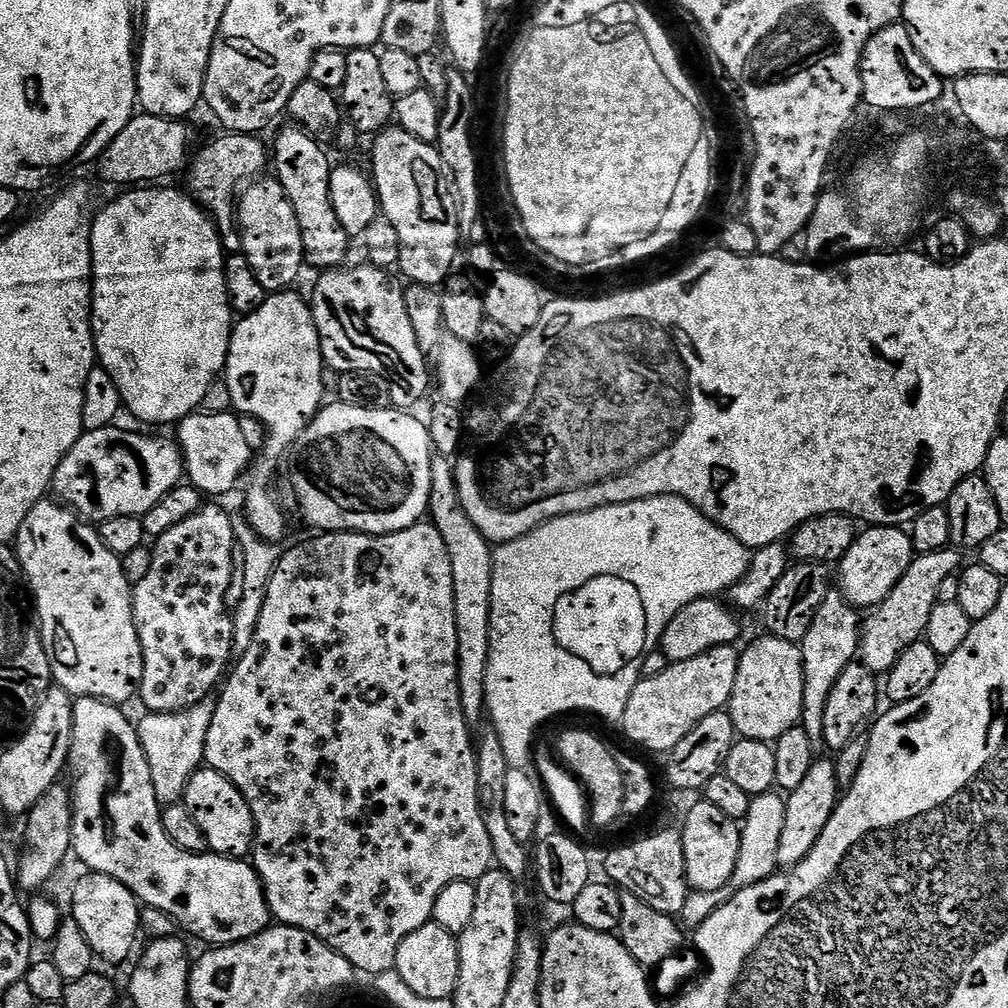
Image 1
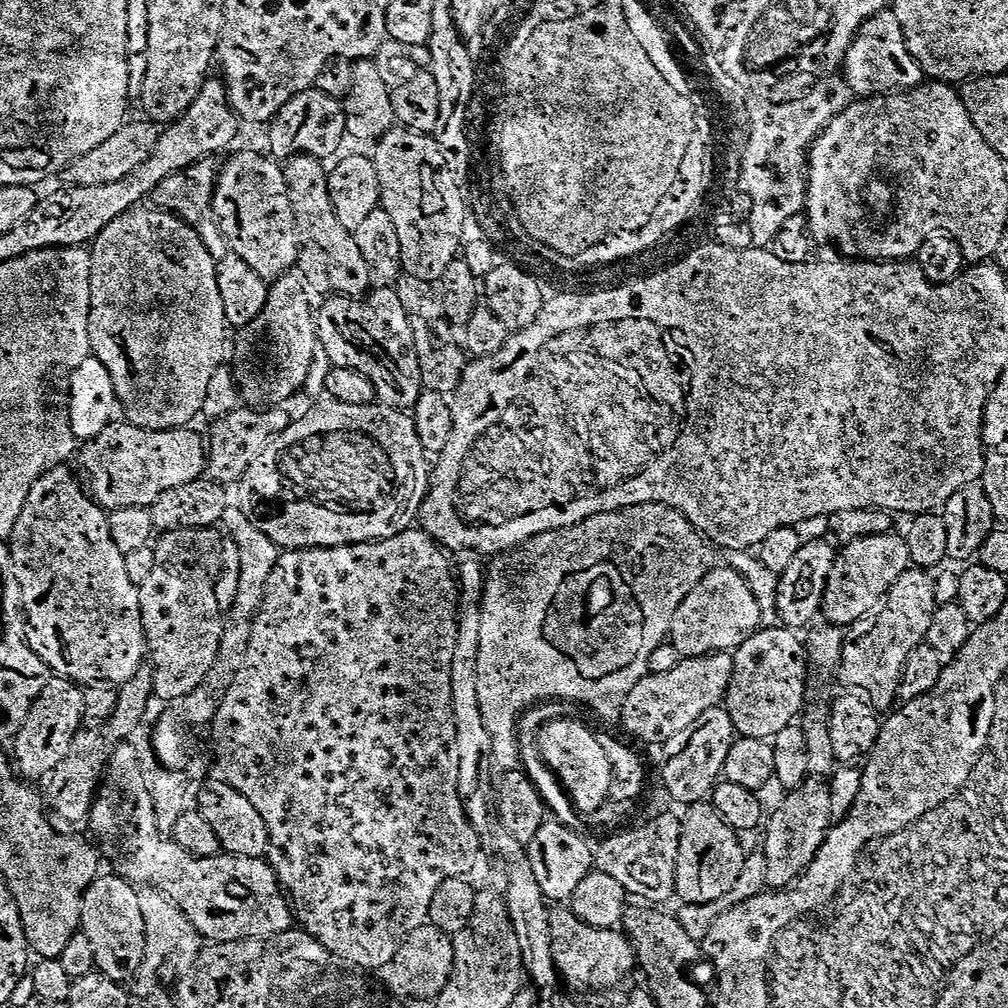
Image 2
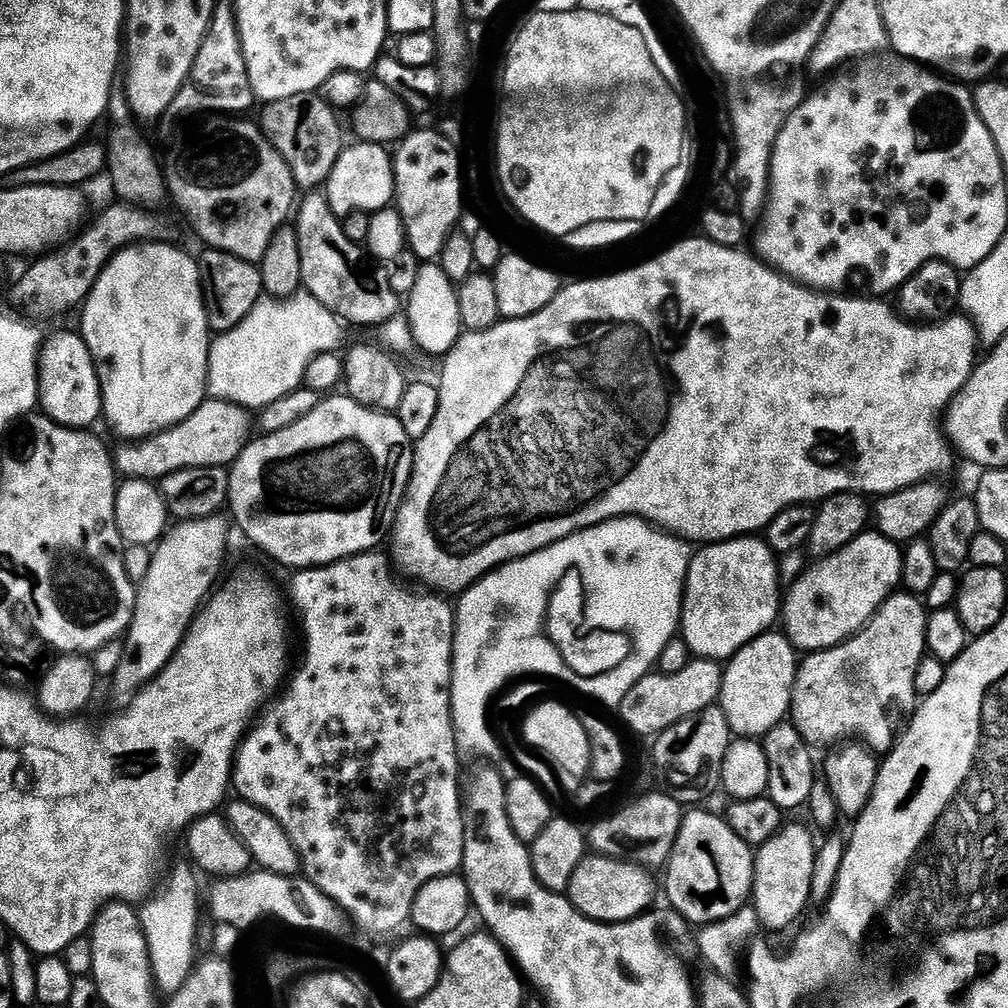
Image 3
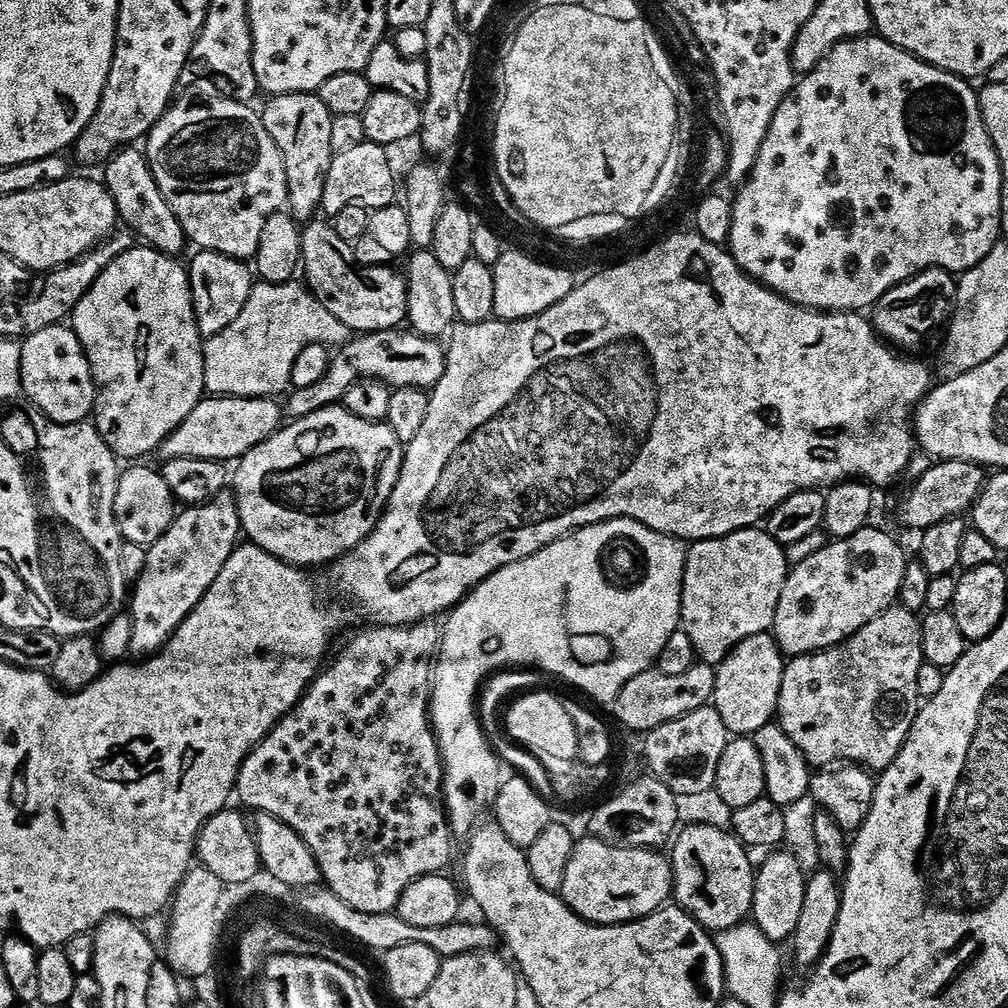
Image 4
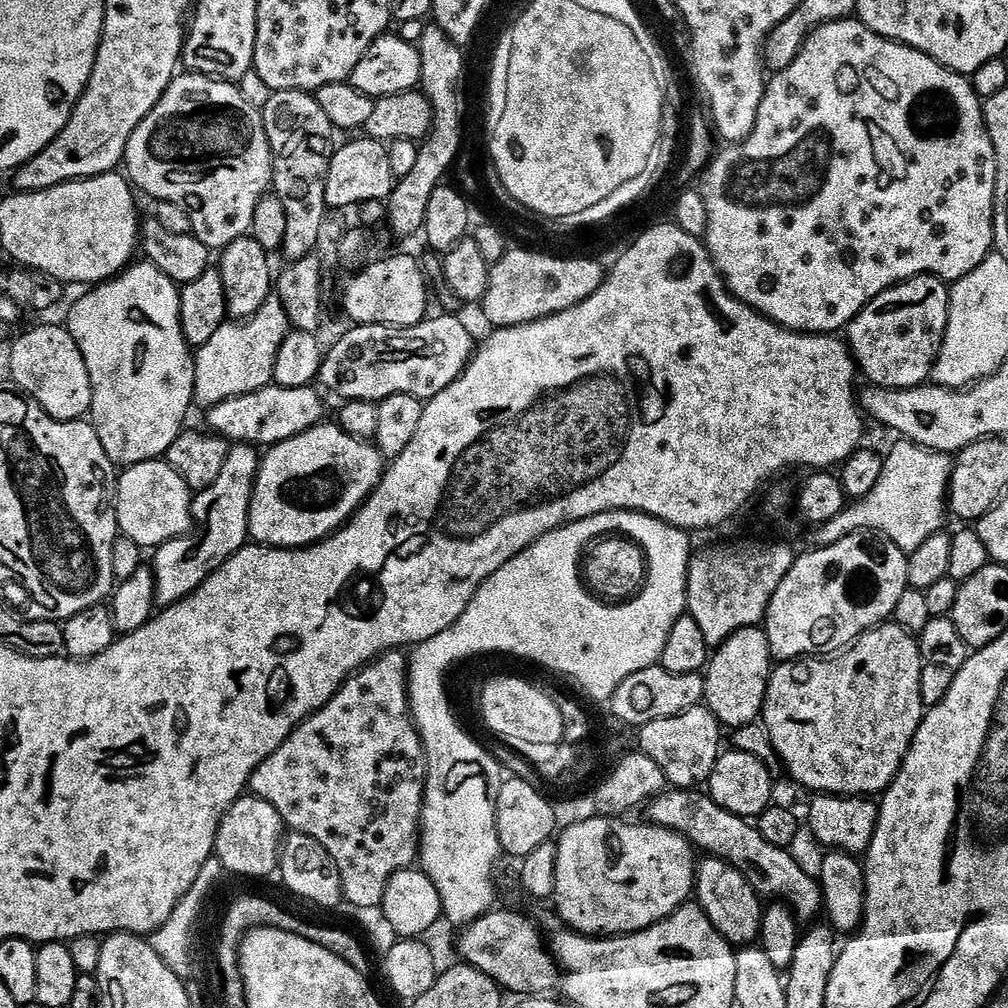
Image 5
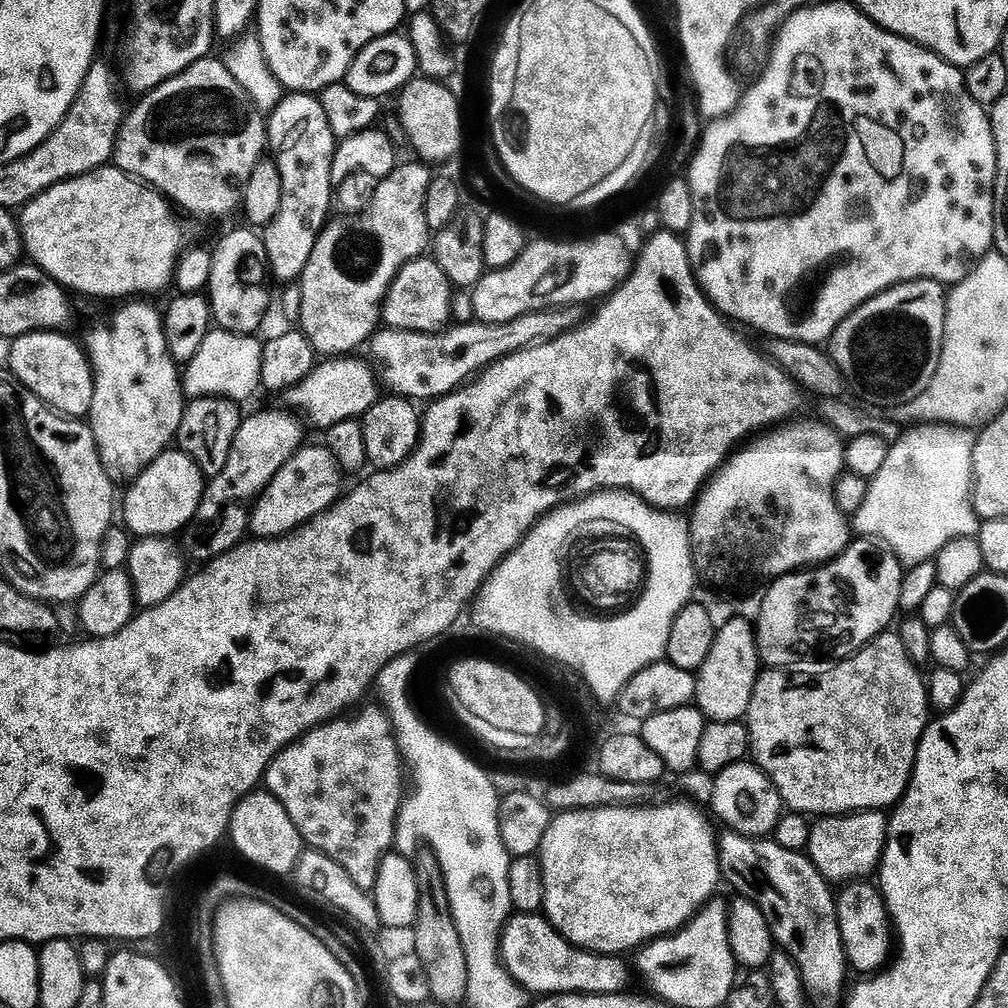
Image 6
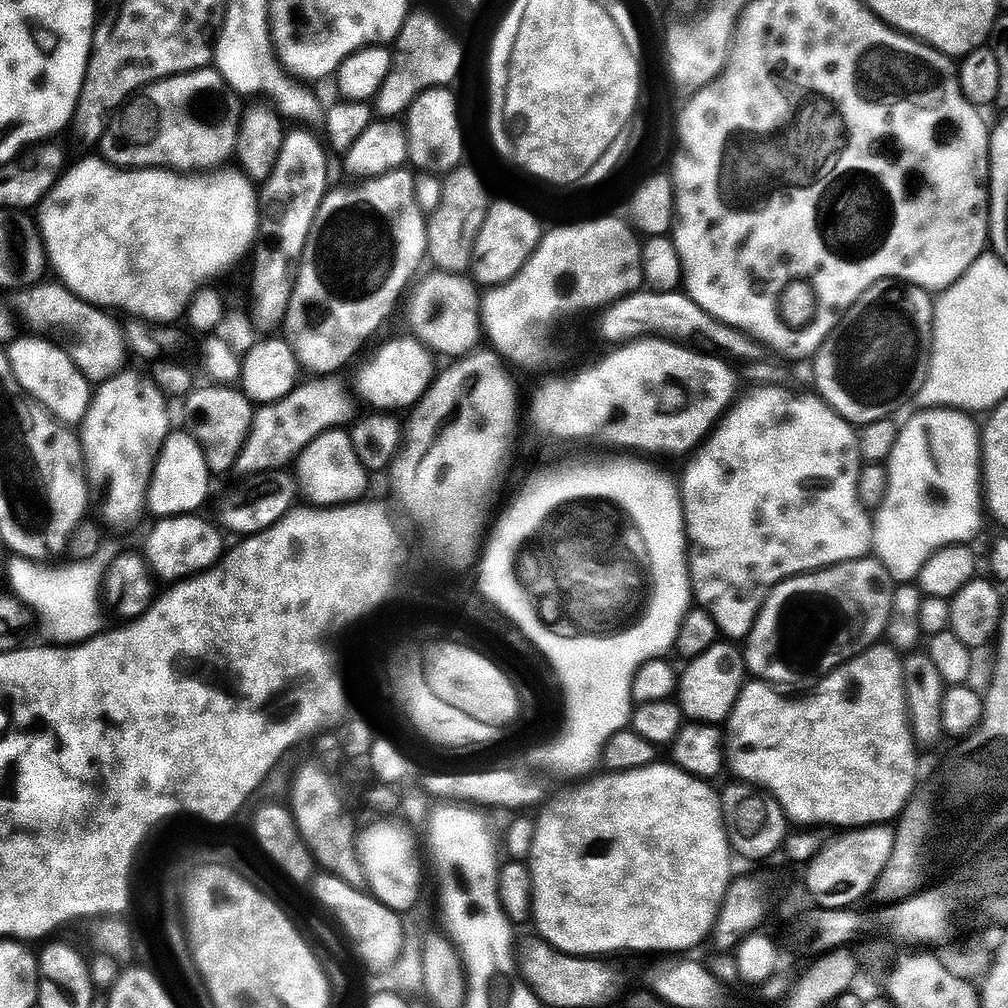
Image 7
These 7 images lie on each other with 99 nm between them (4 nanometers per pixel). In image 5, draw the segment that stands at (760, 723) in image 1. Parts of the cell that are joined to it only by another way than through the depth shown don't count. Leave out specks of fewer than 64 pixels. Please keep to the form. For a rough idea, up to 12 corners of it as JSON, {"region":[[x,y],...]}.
{"region":[[763,627],[711,653],[703,703],[725,729],[757,723],[774,657]]}

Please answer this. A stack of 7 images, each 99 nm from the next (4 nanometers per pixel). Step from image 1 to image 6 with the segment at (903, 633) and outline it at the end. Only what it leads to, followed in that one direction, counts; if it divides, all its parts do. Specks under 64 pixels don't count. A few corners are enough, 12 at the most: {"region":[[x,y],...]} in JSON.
{"region":[[895,631],[761,671],[754,763],[801,816],[891,810],[930,723]]}

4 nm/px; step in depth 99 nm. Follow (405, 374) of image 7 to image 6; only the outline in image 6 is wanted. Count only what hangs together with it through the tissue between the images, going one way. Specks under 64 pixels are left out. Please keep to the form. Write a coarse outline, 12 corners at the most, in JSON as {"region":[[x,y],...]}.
{"region":[[328,358],[283,393],[321,430],[364,417],[378,376],[356,358]]}

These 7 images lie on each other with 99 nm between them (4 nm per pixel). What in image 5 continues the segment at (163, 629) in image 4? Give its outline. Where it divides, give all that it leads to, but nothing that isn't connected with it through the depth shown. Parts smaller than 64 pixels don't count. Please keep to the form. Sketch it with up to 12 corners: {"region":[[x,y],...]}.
{"region":[[233,443],[195,493],[191,534],[155,549],[157,605],[196,592],[249,543],[262,468]]}

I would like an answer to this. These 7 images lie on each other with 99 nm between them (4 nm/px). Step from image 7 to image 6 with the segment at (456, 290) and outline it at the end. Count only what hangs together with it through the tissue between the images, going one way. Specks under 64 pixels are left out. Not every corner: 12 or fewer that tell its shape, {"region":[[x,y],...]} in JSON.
{"region":[[435,259],[412,260],[384,299],[389,329],[441,331],[454,289]]}

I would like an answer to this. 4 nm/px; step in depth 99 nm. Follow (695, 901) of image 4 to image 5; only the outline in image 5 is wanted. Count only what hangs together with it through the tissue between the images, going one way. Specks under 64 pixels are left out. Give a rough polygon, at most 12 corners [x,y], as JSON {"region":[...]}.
{"region":[[704,858],[695,899],[720,935],[748,946],[762,900],[737,868]]}

